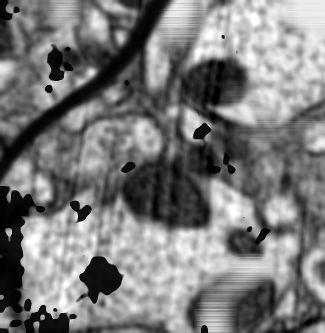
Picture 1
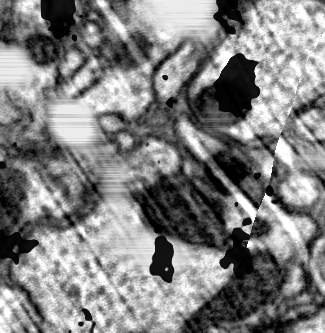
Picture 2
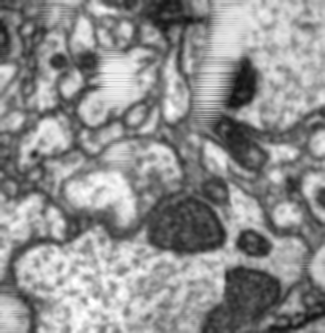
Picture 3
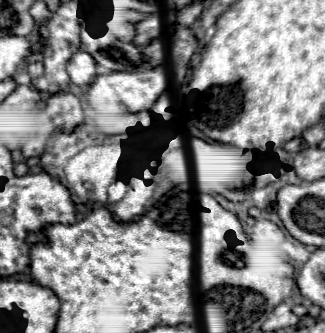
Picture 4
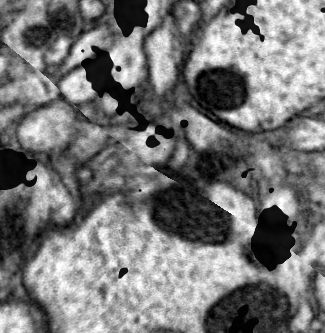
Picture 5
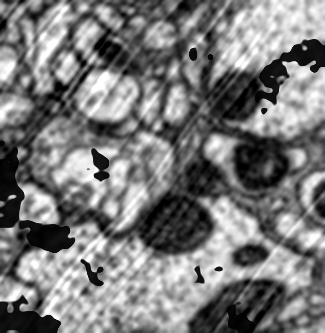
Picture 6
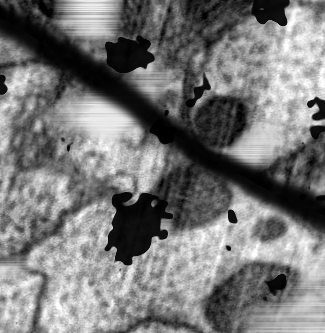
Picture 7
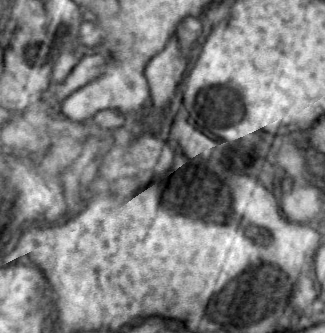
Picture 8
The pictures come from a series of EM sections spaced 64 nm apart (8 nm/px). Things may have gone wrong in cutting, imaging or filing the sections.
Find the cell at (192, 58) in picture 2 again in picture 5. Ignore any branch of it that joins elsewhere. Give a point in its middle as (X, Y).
(164, 49)

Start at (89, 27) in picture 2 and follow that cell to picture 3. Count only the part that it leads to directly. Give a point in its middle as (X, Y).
(106, 39)

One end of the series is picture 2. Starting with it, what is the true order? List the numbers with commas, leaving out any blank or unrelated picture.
2, 8, 5, 1, 3, 4, 6, 7

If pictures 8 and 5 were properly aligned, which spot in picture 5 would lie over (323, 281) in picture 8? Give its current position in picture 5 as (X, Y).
(320, 301)

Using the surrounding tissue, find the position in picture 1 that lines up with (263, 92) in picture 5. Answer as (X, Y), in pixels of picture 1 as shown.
(263, 88)

